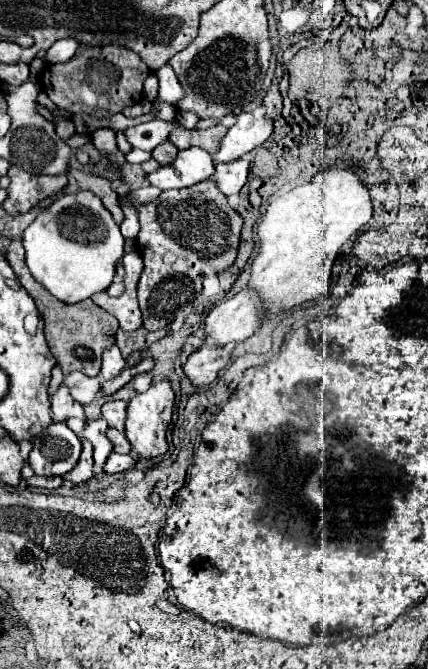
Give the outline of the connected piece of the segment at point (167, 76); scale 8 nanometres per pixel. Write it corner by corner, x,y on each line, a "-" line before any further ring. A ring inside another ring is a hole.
164,64
164,68
156,70
156,76
158,76
158,86
160,86
160,94
158,96
164,102
168,102
168,104
174,106
184,96
184,90
182,90
182,86
180,86
180,82
178,82
172,66

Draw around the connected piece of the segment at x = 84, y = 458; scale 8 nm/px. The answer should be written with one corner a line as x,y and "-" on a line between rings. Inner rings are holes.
82,438
82,456
80,456
80,462
76,464
76,468
72,470
72,472
68,472
66,476
64,476
64,480
68,480
68,482
72,482
74,486
78,486
78,484
86,484
92,476
94,476
94,472
92,472
92,444
88,444
88,440
84,440

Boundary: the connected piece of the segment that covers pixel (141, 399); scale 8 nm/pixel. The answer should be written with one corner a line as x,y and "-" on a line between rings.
160,380
152,384
144,394
136,394
128,404
128,416
126,416
126,436
132,444
132,454
138,458
156,458
168,450
166,442
166,430
172,422
172,408
174,408
174,392
168,380

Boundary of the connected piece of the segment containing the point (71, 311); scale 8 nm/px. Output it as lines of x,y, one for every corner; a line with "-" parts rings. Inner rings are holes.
12,240
8,244
8,252
6,252
6,260
10,262
12,270
16,272
20,284
28,290
28,294
34,298
40,316
46,324
44,334
46,334
46,342
54,354
54,358
58,360
58,366
62,368
64,376
68,372
84,372
88,376
98,376
100,372
100,362
102,362
102,352
108,350
114,344
114,334
118,330
118,320
112,318
106,310
98,308
92,300
82,300
78,304
64,304
58,298
54,298
42,284
38,284
32,274
28,272
28,266
24,262
24,248
22,242

